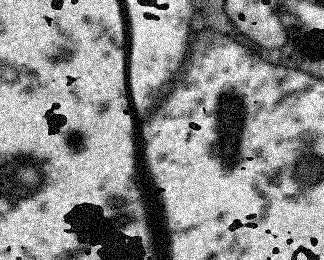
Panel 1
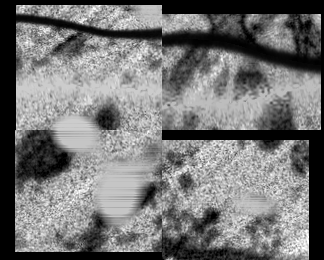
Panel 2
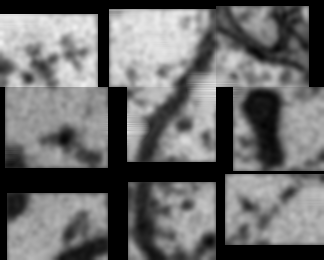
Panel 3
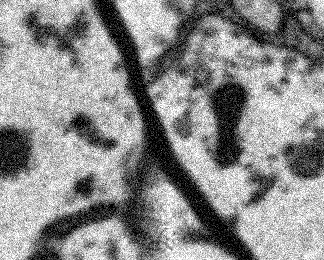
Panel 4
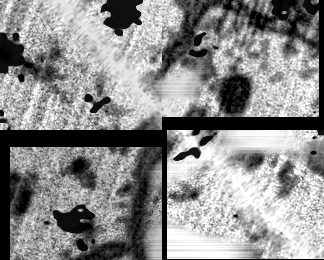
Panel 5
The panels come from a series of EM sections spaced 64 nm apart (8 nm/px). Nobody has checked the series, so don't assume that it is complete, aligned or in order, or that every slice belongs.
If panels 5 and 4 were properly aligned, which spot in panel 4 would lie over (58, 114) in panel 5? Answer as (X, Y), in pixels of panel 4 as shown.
(73, 87)

